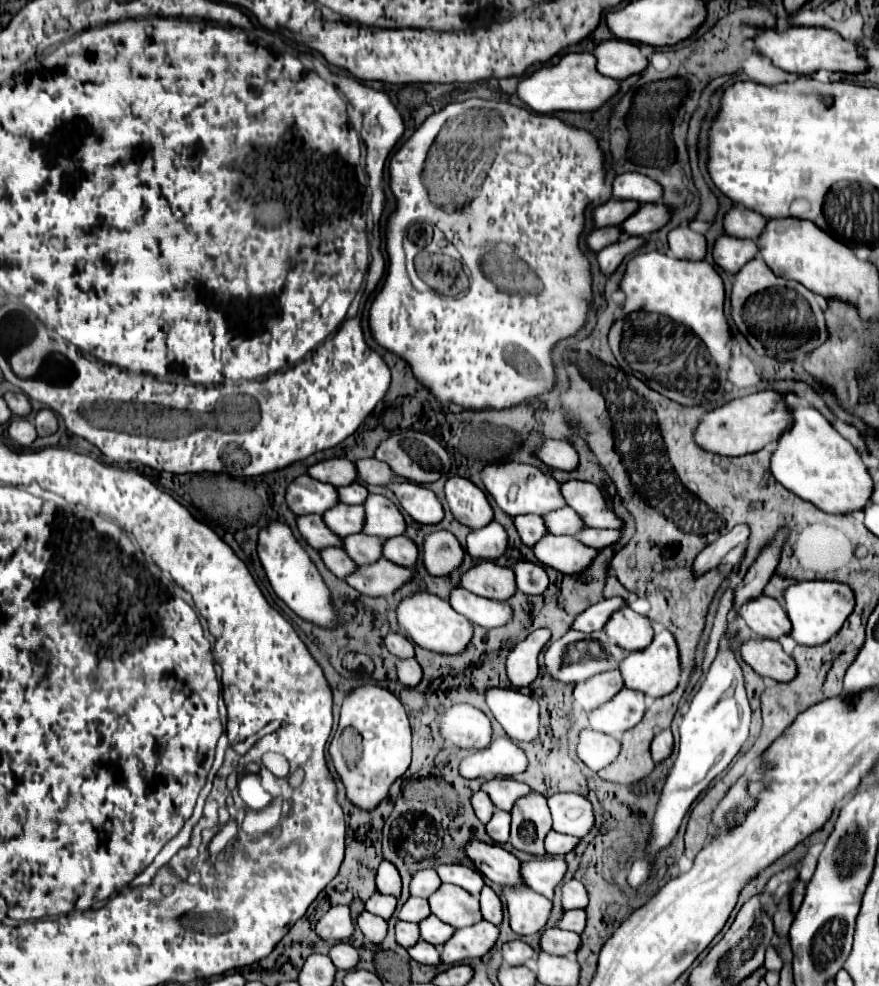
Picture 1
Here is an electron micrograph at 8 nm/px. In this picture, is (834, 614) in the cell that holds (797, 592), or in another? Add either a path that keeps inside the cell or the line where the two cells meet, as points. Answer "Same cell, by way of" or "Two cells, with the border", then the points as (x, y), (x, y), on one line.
Same cell, by way of (816, 608)

